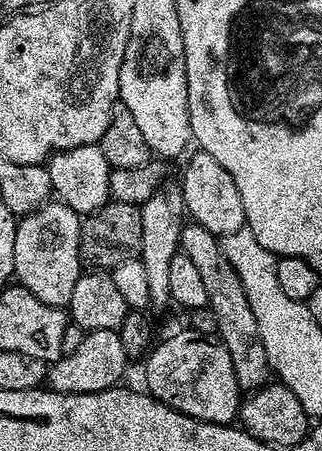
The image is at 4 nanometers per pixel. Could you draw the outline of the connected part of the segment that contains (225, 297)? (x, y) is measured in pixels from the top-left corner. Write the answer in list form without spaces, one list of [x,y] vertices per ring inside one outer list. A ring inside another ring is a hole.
[[[189,221],[180,233],[180,250],[190,256],[202,275],[208,297],[208,306],[217,316],[215,333],[224,343],[224,353],[230,356],[230,364],[234,364],[234,378],[238,380],[241,391],[251,392],[260,386],[267,386],[273,377],[270,360],[266,360],[266,348],[262,344],[262,336],[258,334],[258,320],[250,308],[250,300],[246,298],[246,288],[234,272],[234,264],[226,258],[221,239],[211,234],[199,224]]]

